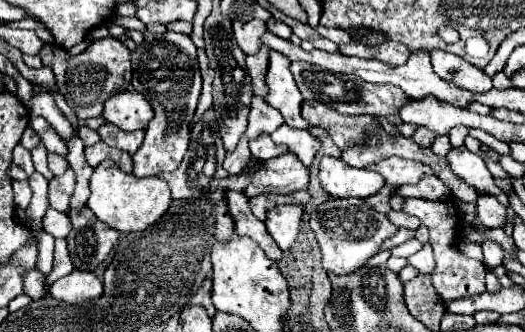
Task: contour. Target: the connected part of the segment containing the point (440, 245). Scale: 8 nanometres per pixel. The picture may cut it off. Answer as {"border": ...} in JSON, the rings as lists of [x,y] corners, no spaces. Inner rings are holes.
{"border":[[[405,198],[401,210],[405,214],[417,216],[421,220],[421,224],[427,226],[431,232],[431,246],[433,246],[433,254],[435,254],[435,262],[437,262],[437,266],[431,274],[431,282],[433,282],[433,288],[439,294],[439,298],[443,298],[443,302],[451,302],[457,298],[471,298],[471,296],[483,294],[487,290],[485,288],[485,266],[483,266],[483,262],[463,256],[457,248],[459,210],[457,210],[453,200],[435,202],[435,200]]]}

